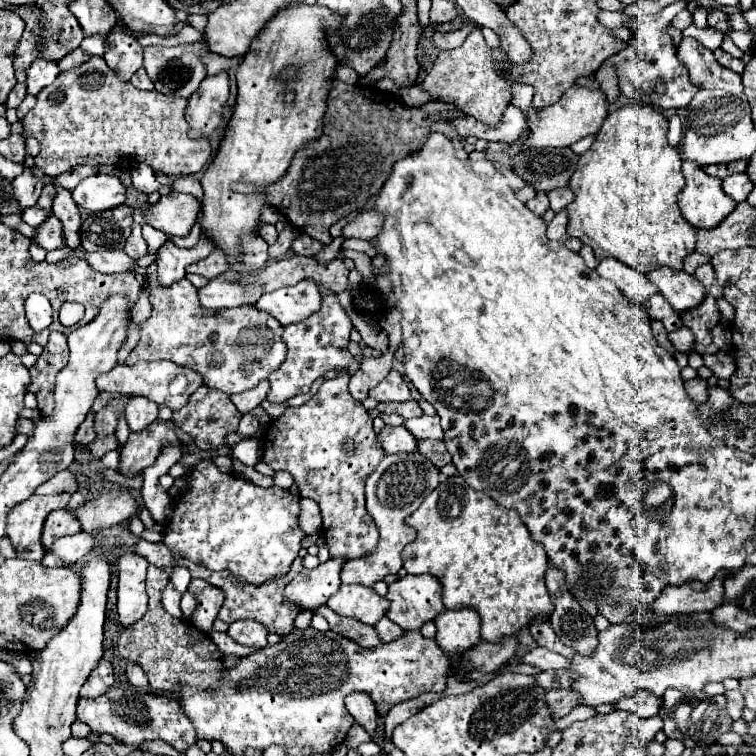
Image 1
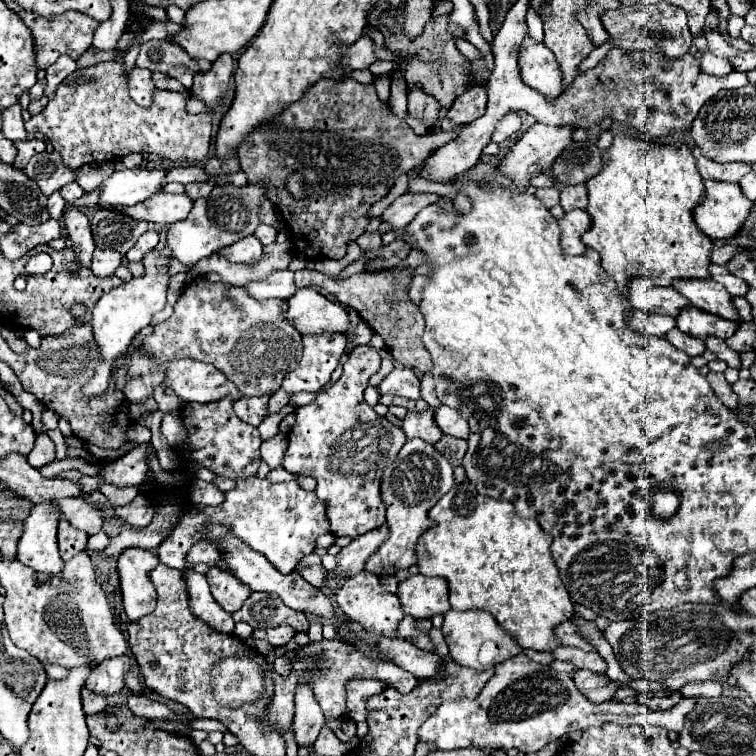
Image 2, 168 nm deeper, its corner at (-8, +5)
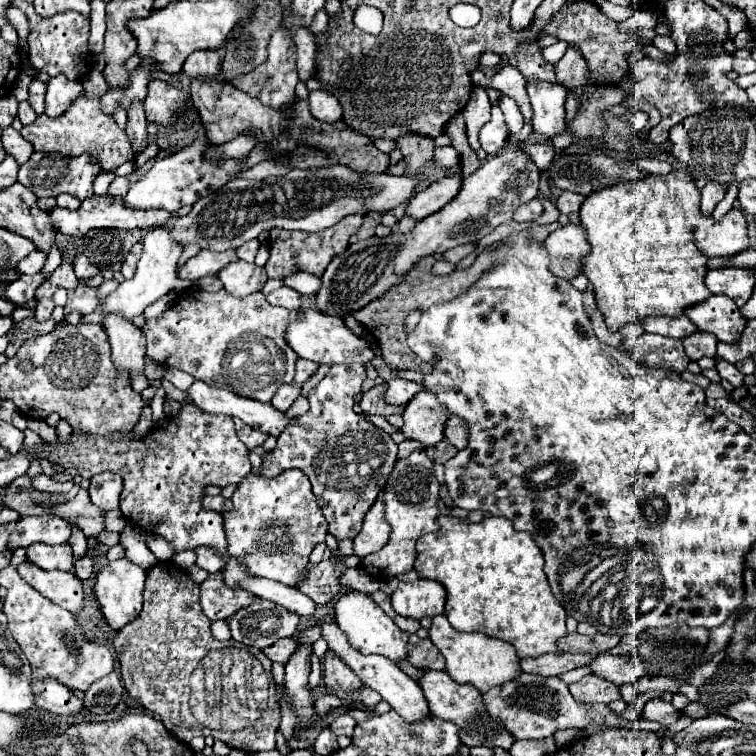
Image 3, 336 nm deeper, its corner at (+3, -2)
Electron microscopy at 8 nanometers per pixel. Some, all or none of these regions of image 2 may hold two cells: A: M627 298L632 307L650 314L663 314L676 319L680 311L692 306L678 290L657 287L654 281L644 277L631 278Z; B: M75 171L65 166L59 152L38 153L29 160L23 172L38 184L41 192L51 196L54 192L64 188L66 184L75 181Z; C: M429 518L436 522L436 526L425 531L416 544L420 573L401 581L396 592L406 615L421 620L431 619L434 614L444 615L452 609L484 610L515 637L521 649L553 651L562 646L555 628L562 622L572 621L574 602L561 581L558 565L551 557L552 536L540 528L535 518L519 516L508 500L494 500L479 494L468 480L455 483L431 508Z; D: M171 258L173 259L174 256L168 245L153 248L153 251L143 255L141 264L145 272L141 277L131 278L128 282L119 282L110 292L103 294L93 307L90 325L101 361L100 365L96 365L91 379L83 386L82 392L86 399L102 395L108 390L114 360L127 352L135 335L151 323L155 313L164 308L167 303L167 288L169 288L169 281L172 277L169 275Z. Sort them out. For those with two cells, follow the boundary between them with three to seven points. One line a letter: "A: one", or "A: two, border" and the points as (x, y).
A: one
B: one
C: two, border (419, 573), (428, 576), (440, 576), (446, 581), (448, 586), (448, 602), (452, 608)
D: one

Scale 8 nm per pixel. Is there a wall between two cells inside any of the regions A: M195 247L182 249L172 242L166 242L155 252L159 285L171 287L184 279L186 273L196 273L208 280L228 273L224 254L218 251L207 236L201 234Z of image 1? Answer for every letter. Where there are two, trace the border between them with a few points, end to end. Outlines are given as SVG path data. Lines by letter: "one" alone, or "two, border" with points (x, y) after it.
A: two, border (215, 248), (206, 256), (193, 261), (185, 269), (186, 272)

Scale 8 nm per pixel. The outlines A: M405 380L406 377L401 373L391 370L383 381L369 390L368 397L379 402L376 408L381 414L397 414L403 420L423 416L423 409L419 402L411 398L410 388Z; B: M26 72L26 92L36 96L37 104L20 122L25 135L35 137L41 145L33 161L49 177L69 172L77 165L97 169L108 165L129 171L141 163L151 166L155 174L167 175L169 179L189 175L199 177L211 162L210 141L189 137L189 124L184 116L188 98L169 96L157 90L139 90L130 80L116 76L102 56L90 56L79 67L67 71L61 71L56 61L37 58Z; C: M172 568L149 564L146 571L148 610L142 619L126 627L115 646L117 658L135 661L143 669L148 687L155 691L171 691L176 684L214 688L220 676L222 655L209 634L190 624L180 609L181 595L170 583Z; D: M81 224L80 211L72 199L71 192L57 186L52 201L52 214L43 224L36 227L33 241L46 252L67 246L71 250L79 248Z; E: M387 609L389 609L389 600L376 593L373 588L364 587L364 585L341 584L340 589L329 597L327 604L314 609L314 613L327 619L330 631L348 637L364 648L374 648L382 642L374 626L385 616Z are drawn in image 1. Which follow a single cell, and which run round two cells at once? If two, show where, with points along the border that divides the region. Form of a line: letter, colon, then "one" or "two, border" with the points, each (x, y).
A: two, border (410, 398), (404, 401), (379, 402)
B: two, border (61, 71), (50, 84), (47, 84), (35, 95)
C: two, border (169, 582), (161, 593), (162, 606), (173, 616), (189, 622)
D: two, border (52, 213), (61, 223), (63, 240), (68, 245)
E: two, border (326, 605), (338, 614), (351, 616), (373, 626)

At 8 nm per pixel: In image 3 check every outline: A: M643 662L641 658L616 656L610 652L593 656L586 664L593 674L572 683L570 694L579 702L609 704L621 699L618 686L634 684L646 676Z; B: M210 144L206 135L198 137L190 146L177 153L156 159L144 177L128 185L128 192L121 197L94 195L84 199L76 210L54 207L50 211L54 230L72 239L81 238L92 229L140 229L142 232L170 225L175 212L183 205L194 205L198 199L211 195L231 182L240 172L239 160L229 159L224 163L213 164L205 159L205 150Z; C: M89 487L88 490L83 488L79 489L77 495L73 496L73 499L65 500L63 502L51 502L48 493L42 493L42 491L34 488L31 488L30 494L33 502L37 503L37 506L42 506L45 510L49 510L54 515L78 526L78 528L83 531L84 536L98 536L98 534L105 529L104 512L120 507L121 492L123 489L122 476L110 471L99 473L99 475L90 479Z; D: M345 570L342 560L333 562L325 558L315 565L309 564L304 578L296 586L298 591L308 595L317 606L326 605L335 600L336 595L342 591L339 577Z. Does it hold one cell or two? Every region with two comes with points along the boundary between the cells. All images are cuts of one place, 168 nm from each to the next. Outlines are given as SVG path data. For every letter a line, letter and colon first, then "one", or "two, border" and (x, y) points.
A: two, border (592, 674), (597, 674), (617, 686)
B: two, border (119, 197), (126, 206), (164, 208), (174, 215)
C: two, border (87, 490), (89, 499), (104, 511)
D: one

